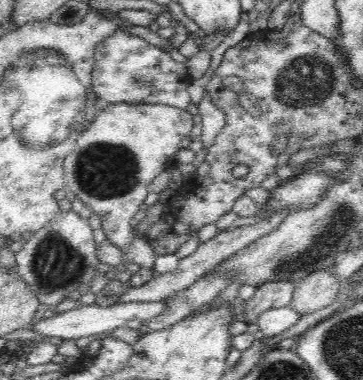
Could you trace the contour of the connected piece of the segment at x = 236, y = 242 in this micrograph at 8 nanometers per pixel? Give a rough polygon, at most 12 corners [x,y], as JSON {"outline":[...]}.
{"outline":[[292,212],[222,231],[178,268],[128,288],[120,303],[160,302],[191,288],[220,263],[272,232]]}

